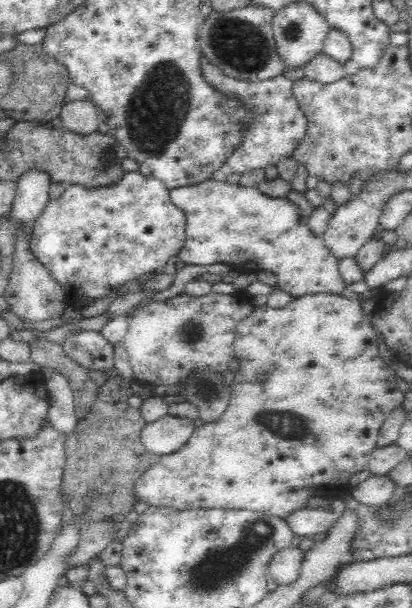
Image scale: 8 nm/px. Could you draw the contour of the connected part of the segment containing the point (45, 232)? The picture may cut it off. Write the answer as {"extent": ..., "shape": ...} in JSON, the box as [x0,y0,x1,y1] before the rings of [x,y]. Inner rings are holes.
{"extent":[30,172,186,304],"shape":[[[123,172],[118,182],[114,182],[108,185],[90,185],[80,184],[66,184],[64,192],[53,199],[49,199],[48,204],[44,207],[44,210],[35,218],[34,224],[31,228],[32,238],[30,238],[30,247],[32,251],[38,255],[38,259],[42,261],[42,264],[46,265],[50,269],[50,273],[58,279],[58,283],[64,287],[66,291],[66,299],[70,300],[70,304],[74,304],[80,298],[88,298],[88,300],[98,300],[107,296],[114,290],[119,288],[126,282],[132,282],[143,274],[148,272],[155,272],[161,270],[166,265],[166,262],[179,254],[181,248],[185,244],[186,240],[186,215],[184,209],[178,207],[172,197],[170,197],[170,189],[166,188],[166,185],[157,178],[142,175],[140,172]]]}

